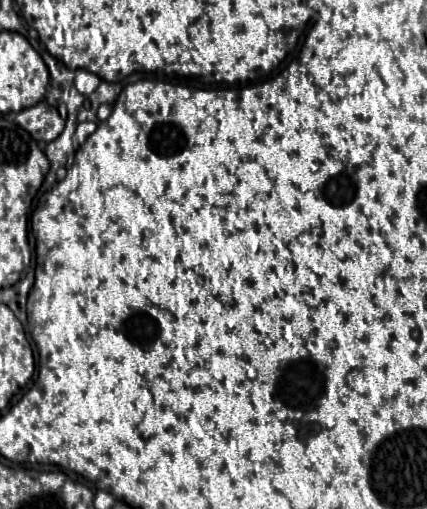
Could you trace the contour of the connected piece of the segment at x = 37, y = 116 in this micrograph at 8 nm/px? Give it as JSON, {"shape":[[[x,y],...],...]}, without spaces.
{"shape":[[[38,102],[16,114],[16,124],[22,126],[36,142],[52,142],[64,130],[64,120],[60,118],[58,110],[46,102]]]}

